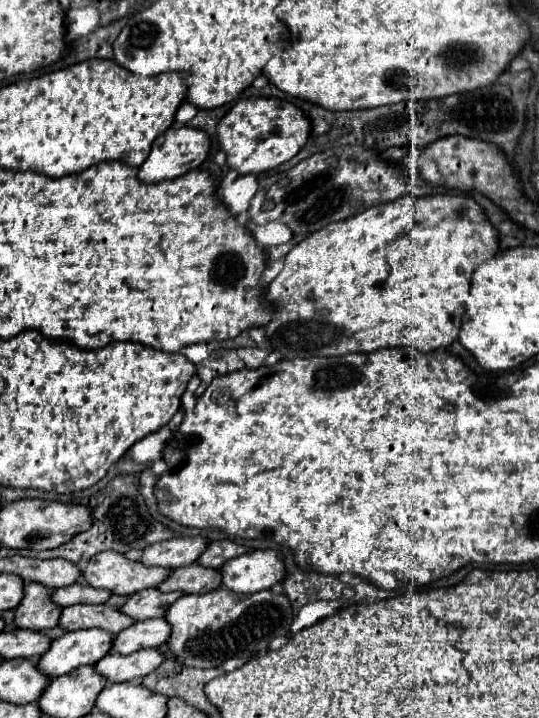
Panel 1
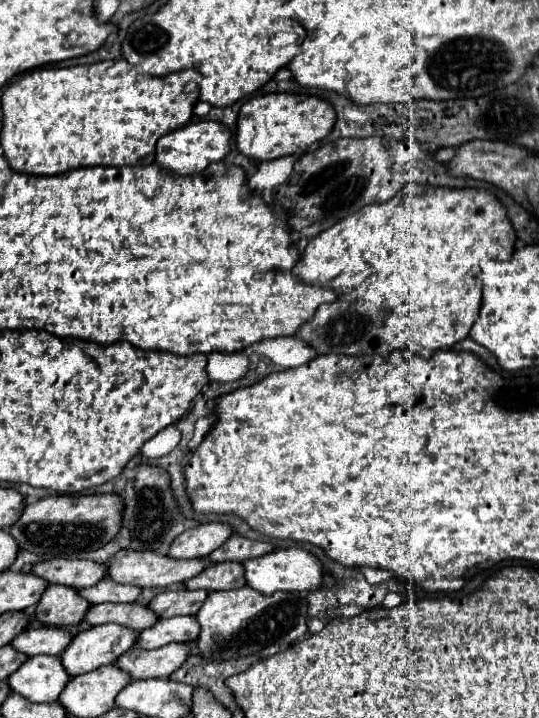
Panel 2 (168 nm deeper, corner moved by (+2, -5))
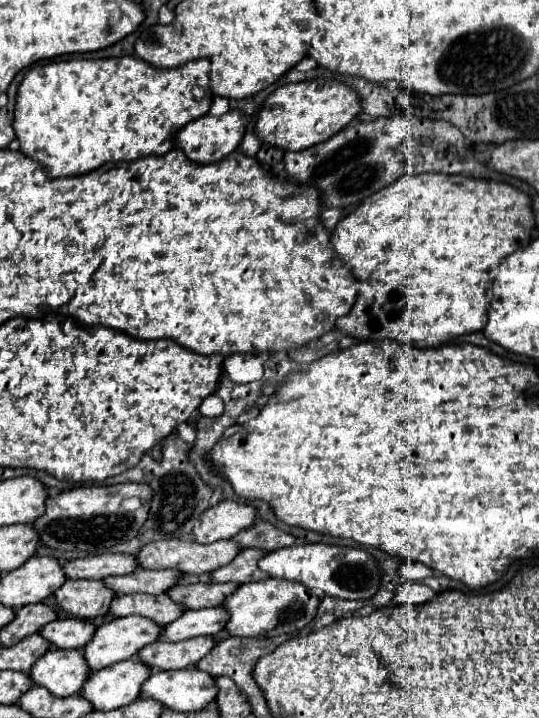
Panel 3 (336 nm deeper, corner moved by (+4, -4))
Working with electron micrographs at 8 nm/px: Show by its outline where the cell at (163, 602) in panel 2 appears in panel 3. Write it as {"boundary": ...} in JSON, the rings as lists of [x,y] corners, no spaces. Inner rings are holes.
{"boundary":[[[206,582],[206,584],[188,584],[188,586],[174,586],[168,594],[172,596],[174,602],[180,602],[192,610],[196,608],[210,608],[216,606],[216,602],[224,602],[240,584],[216,584],[216,582]]]}

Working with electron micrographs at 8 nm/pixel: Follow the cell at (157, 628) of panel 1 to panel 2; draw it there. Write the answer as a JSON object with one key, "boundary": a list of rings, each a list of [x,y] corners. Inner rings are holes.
{"boundary":[[[170,617],[158,619],[152,627],[140,631],[136,647],[140,649],[158,649],[168,643],[190,643],[198,637],[196,617]]]}

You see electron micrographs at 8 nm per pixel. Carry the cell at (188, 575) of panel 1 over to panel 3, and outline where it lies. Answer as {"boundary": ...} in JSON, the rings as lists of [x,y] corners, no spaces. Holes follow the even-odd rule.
{"boundary":[[[242,550],[230,564],[218,568],[212,574],[212,582],[256,582],[266,580],[268,574],[258,570],[258,560],[266,556],[266,550]]]}

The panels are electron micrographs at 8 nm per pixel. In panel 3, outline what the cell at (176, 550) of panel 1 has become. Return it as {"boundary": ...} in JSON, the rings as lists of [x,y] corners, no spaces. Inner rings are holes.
{"boundary":[[[222,500],[210,506],[194,526],[194,538],[200,544],[210,544],[216,540],[226,540],[240,530],[254,524],[258,508],[238,500]]]}

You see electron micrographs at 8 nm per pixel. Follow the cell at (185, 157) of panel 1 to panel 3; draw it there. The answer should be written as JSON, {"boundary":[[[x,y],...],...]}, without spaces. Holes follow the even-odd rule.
{"boundary":[[[230,110],[224,116],[202,116],[196,118],[194,122],[188,122],[186,128],[182,128],[176,136],[176,148],[184,150],[186,158],[192,162],[200,162],[200,164],[210,164],[210,162],[218,162],[222,160],[226,154],[234,152],[246,132],[246,124],[244,124],[244,114],[238,110]]]}

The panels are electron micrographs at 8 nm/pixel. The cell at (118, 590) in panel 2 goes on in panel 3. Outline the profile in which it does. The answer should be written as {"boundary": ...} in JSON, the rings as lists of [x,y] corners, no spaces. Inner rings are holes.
{"boundary":[[[136,570],[132,574],[124,574],[124,576],[108,576],[104,582],[116,592],[116,594],[134,594],[134,592],[142,592],[142,594],[164,594],[168,592],[172,586],[176,586],[178,578],[182,574],[178,574],[178,570]]]}

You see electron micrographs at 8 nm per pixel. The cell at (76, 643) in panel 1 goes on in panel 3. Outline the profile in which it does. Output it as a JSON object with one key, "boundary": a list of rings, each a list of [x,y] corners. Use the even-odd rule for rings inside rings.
{"boundary":[[[124,616],[124,618],[114,618],[112,622],[102,624],[94,638],[84,646],[86,652],[86,662],[90,664],[92,670],[102,670],[110,664],[128,660],[132,656],[136,656],[144,646],[152,644],[154,640],[158,640],[162,634],[162,626],[158,626],[156,622],[152,622],[150,618],[146,620],[144,616]]]}

